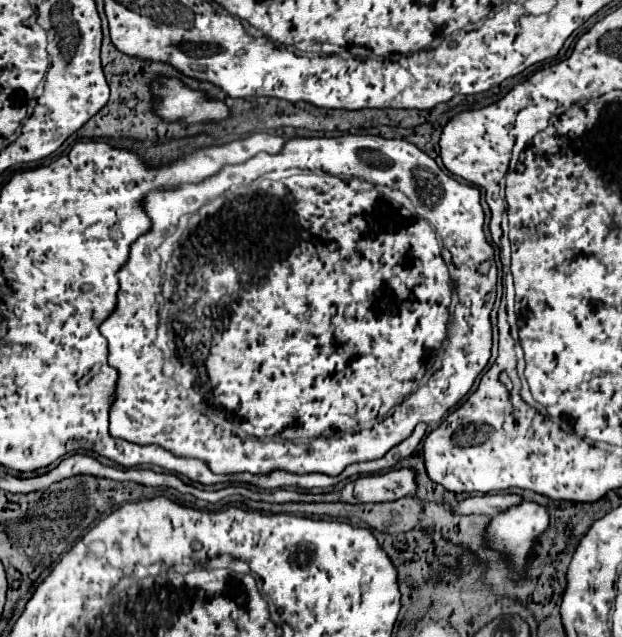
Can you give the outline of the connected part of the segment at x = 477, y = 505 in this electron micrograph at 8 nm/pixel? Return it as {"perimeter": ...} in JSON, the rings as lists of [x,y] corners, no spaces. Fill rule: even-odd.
{"perimeter":[[[486,494],[486,496],[472,496],[456,504],[456,514],[488,514],[494,516],[510,506],[518,506],[522,502],[520,494]]]}

